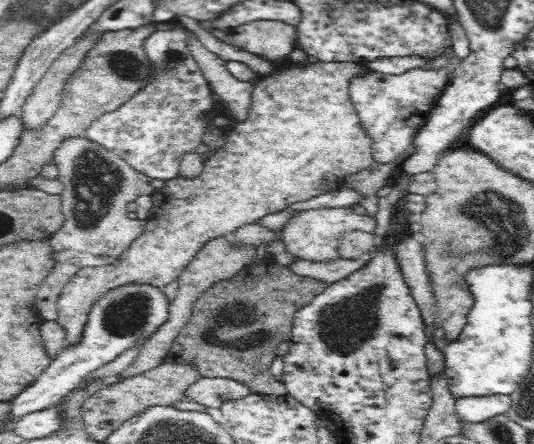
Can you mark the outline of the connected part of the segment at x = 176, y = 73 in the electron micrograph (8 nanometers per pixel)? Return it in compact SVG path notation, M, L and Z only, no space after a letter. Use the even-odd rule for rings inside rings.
M177 20L170 22L170 26L169 31L156 30L145 39L143 55L147 56L148 75L143 87L132 94L131 99L128 99L124 105L93 121L82 133L84 137L117 154L137 172L151 179L169 180L177 177L183 156L195 151L202 143L208 115L215 105L212 101L210 84L192 58L191 52L187 50L186 39L192 35L192 32Z

